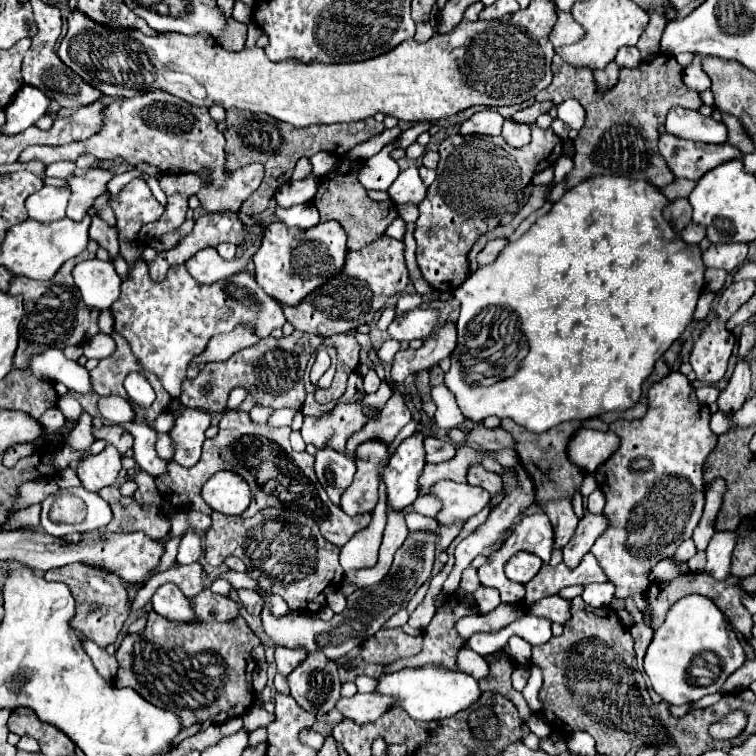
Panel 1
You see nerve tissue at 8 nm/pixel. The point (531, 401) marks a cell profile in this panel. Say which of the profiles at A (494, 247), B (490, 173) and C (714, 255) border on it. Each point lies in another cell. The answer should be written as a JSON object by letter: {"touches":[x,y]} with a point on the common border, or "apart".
{"A":{"touches":[495,258]},"B":{"touches":[462,283]},"C":{"touches":[703,260]}}

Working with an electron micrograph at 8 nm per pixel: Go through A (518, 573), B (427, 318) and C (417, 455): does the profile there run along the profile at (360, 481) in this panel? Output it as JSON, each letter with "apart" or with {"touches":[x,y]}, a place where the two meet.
{"A":"apart","B":"apart","C":{"touches":[385,468]}}

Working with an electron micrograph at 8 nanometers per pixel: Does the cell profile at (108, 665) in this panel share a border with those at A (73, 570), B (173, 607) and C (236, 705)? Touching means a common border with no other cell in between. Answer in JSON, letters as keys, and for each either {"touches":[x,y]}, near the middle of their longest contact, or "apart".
{"A":{"touches":[93,641]},"B":"apart","C":{"touches":[117,668]}}

